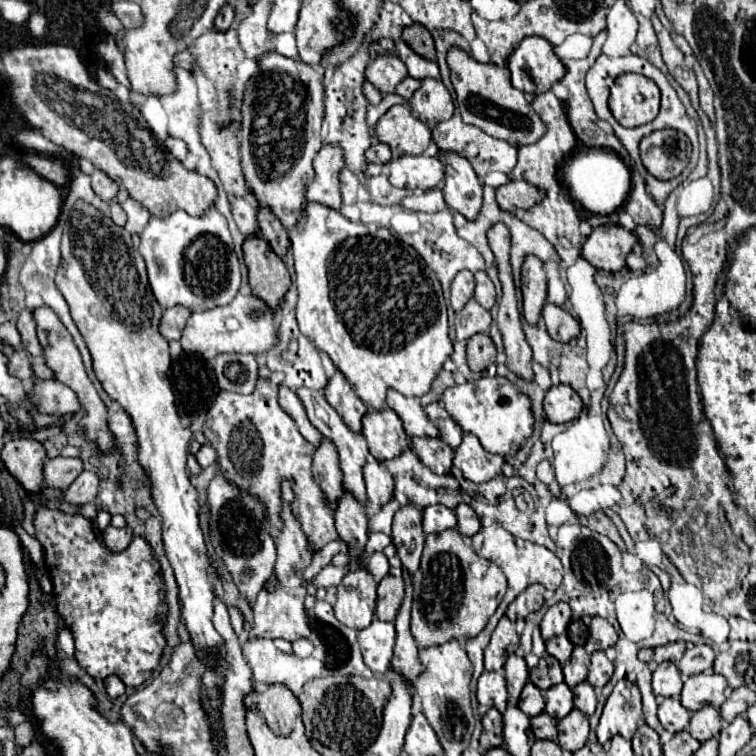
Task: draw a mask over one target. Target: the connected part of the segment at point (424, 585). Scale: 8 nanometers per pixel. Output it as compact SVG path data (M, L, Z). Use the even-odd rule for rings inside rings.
M451 528L439 534L427 534L421 556L421 584L413 588L411 634L421 650L445 644L453 638L471 640L487 624L507 592L507 578L503 570L477 556L477 552L463 542L459 530Z

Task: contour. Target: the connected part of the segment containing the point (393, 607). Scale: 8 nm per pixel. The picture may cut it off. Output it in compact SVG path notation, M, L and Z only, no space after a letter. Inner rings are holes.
M387 574L377 588L377 608L375 616L385 622L395 622L395 616L405 598L405 580L403 576Z

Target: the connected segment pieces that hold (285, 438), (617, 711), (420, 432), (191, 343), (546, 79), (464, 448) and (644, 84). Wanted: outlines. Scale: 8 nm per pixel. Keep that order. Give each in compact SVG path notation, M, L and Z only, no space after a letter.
M257 378L255 390L251 394L237 392L219 392L217 400L207 412L203 432L211 446L219 454L219 472L225 474L241 490L257 494L265 506L273 526L281 528L281 500L279 500L279 482L283 478L295 480L295 502L293 512L301 520L301 526L309 538L313 550L319 550L331 540L337 540L333 526L333 510L323 500L321 488L313 482L311 458L315 448L299 434L293 418L277 402L277 384L269 378Z
M619 680L611 696L607 698L607 704L597 726L599 744L605 744L617 734L623 736L625 740L631 740L639 720L641 720L641 694L637 684L629 680Z
M389 390L387 392L387 406L397 412L409 438L421 438L421 436L437 438L439 436L437 426L433 426L429 422L427 414L417 398L407 398L395 390Z
M237 294L233 298L233 302L229 302L227 306L219 306L219 308L191 314L179 342L185 352L201 354L207 360L215 358L217 354L223 354L223 352L261 354L261 352L267 352L269 348L273 348L277 342L273 312L269 310L269 306L263 300L259 300L255 296Z
M539 36L525 38L517 50L513 50L509 56L509 70L513 86L533 96L551 90L551 86L567 74L553 46Z
M465 434L459 448L455 448L453 466L471 482L489 482L501 476L503 464L505 458L499 454L489 454L473 434Z
M621 74L615 84L611 86L611 96L609 96L609 106L613 102L613 116L621 126L633 128L651 122L659 114L659 88L653 80L649 80L643 74Z

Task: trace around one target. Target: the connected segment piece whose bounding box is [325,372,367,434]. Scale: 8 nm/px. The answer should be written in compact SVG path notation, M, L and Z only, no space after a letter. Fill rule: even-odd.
M337 372L329 380L329 384L325 388L325 398L337 410L337 414L341 414L343 422L351 428L351 432L359 434L361 420L367 414L367 406L357 398L357 394L353 392L353 388L349 386L349 382L345 380L345 376L341 372Z

